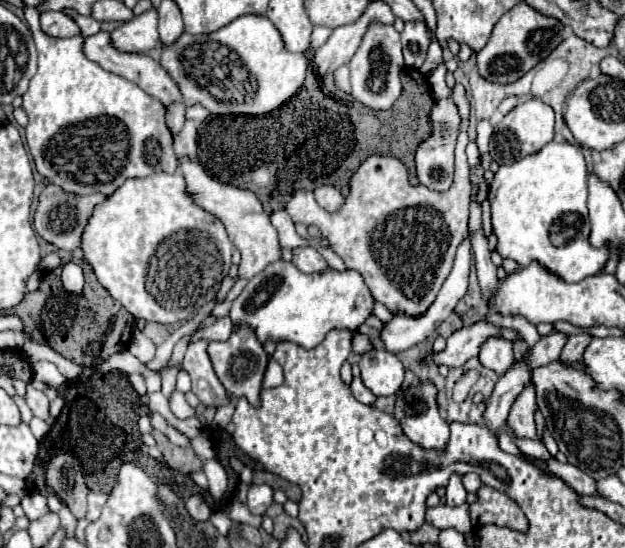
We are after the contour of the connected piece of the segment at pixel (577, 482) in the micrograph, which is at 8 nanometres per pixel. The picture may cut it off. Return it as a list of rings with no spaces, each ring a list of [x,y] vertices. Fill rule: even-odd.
[[[555,458],[553,460],[549,460],[549,462],[543,462],[543,464],[547,464],[559,478],[563,478],[575,492],[579,492],[579,494],[585,494],[585,496],[597,496],[597,490],[593,490],[593,478],[591,476],[587,476],[585,472],[581,472],[581,470],[577,470],[575,466],[571,466],[571,464],[561,464],[561,462],[557,462]]]

